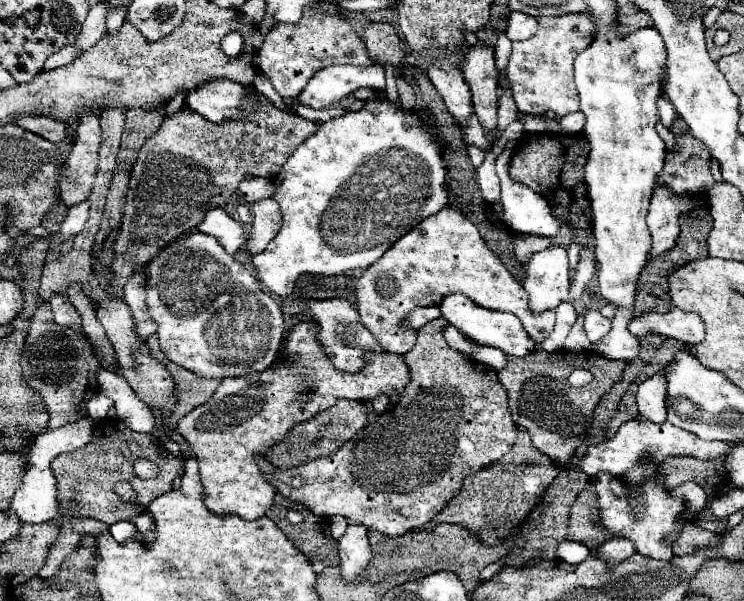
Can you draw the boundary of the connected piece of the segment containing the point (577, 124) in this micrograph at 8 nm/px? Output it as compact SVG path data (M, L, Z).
M572 112L560 118L560 133L564 135L579 134L585 124L585 116L582 112Z

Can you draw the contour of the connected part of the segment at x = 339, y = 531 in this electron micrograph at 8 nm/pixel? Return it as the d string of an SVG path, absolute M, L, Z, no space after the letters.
M332 516L330 518L330 533L334 539L341 538L348 526L348 520L344 516Z

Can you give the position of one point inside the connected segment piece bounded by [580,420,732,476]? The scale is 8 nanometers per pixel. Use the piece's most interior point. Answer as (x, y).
(638, 442)

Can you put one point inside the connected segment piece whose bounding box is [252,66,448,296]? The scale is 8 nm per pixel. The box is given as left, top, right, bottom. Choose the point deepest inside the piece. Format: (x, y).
(347, 193)

